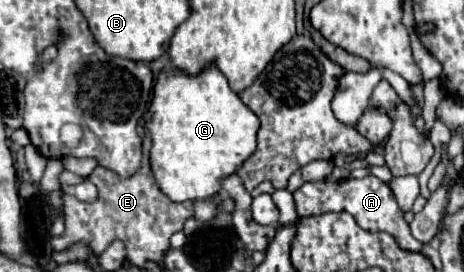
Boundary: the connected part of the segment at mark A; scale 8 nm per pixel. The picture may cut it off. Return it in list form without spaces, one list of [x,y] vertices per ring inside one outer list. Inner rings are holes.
[[[366,176],[362,180],[356,178],[348,178],[342,182],[316,182],[316,184],[304,184],[302,188],[298,188],[294,192],[294,200],[296,200],[296,210],[298,216],[318,216],[318,214],[326,214],[326,212],[350,212],[354,216],[354,220],[358,222],[360,228],[368,230],[368,232],[388,232],[396,238],[396,242],[400,244],[402,250],[410,250],[410,252],[420,252],[422,250],[422,242],[418,242],[408,228],[408,222],[404,220],[404,212],[400,210],[392,190],[380,182],[376,176]]]

